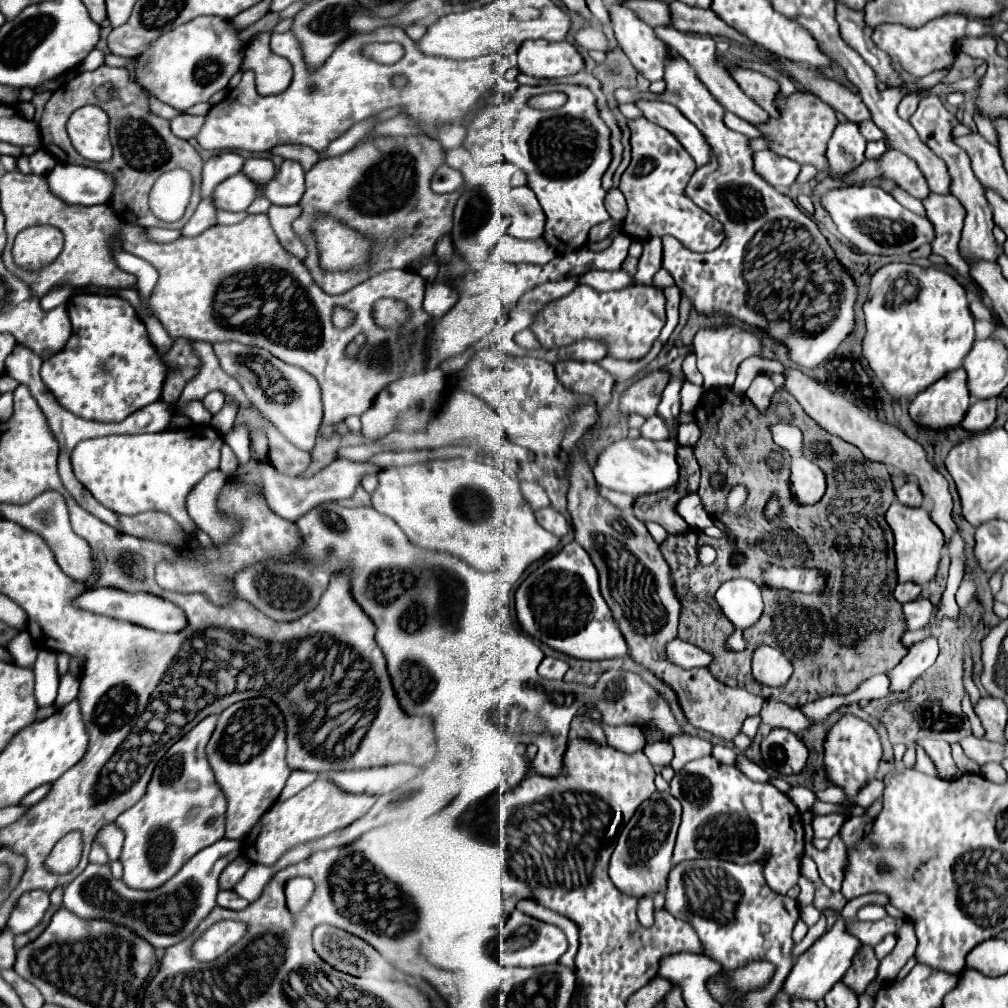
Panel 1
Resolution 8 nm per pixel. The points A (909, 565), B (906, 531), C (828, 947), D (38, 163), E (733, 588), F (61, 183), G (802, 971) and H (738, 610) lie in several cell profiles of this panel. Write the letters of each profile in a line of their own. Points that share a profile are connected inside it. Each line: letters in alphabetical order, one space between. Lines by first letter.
A B
C G
D
E H
F

